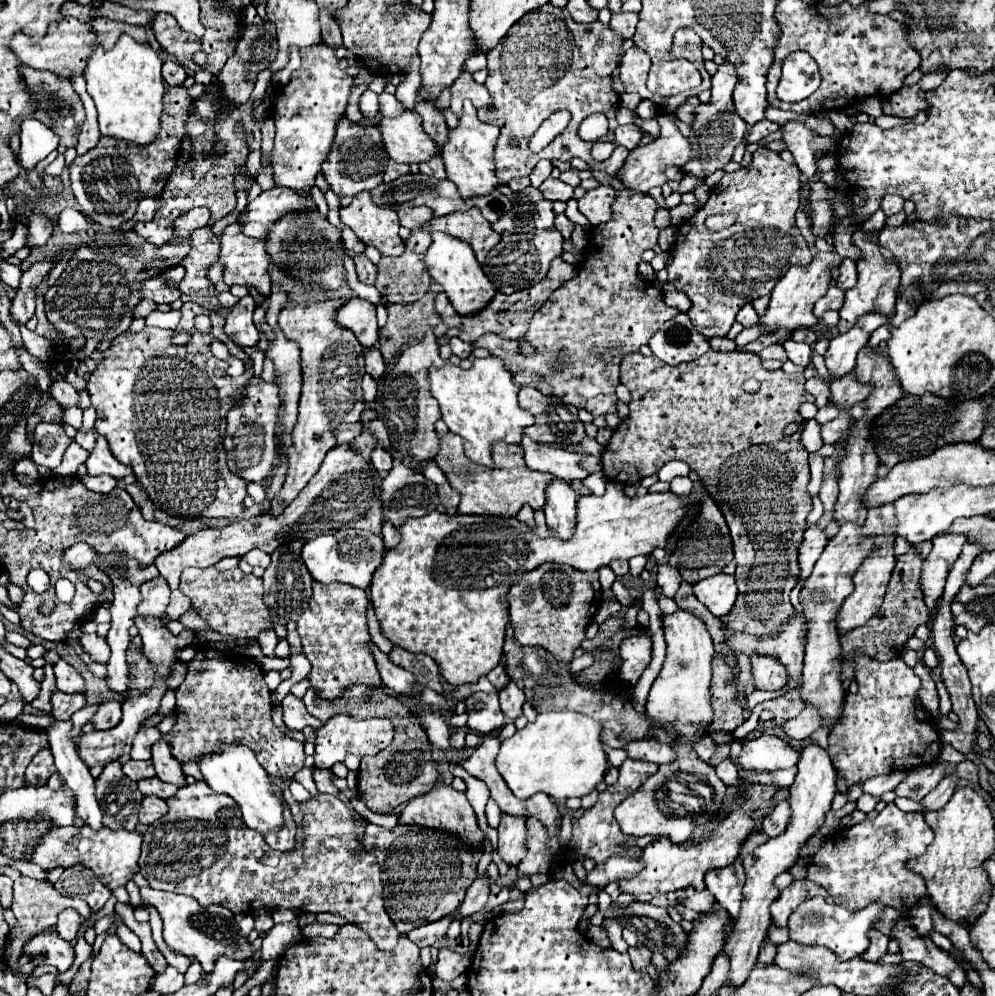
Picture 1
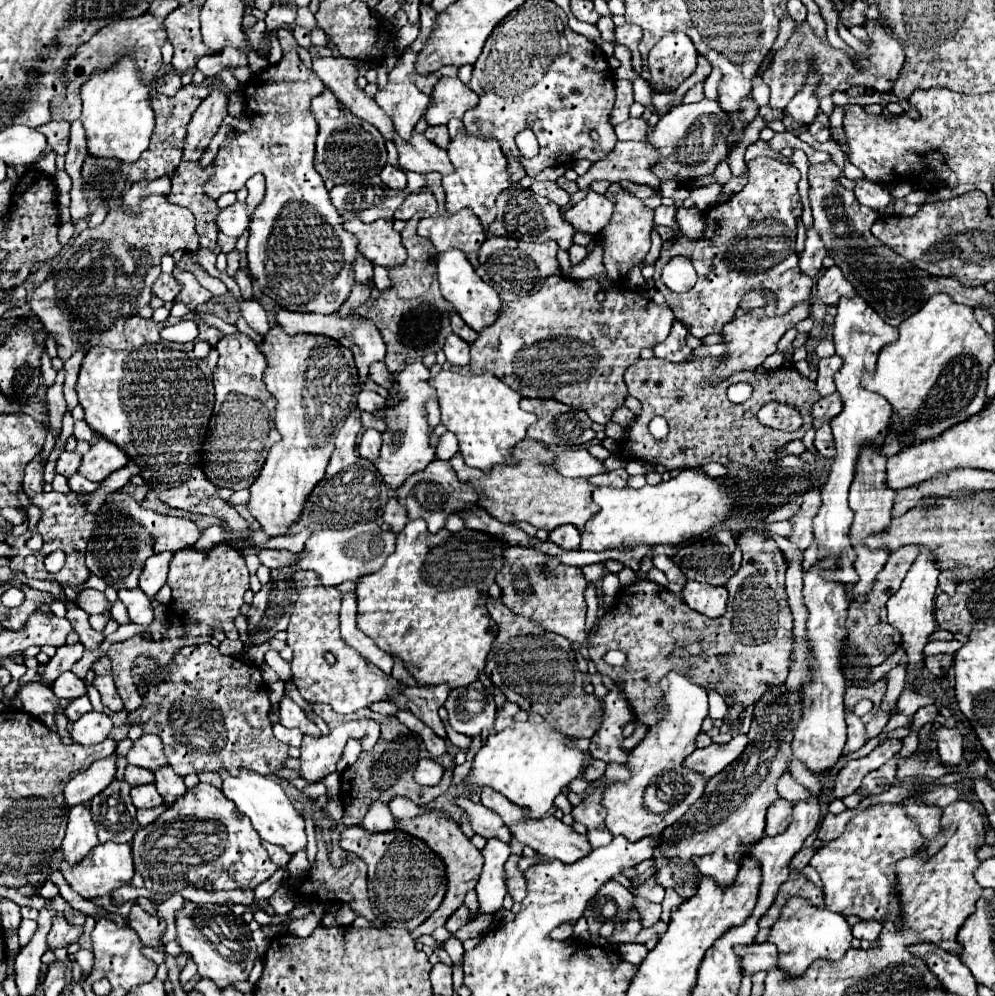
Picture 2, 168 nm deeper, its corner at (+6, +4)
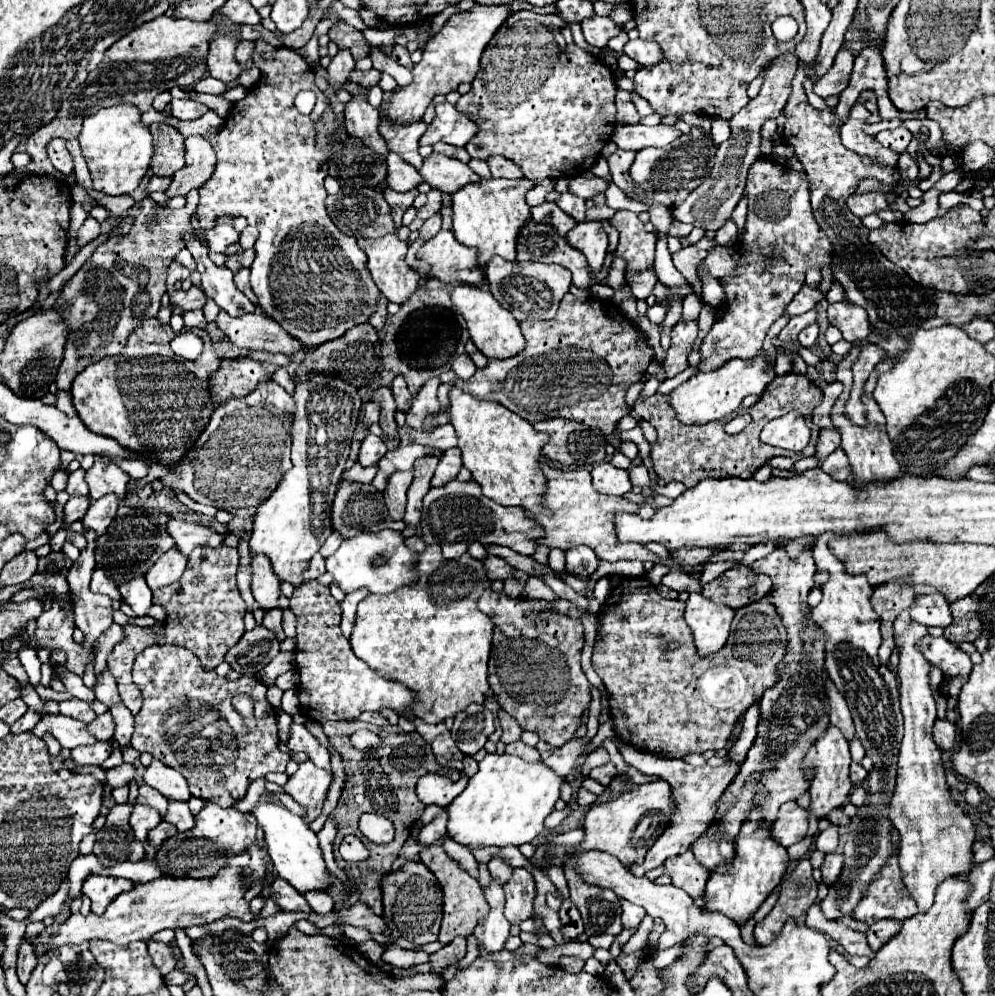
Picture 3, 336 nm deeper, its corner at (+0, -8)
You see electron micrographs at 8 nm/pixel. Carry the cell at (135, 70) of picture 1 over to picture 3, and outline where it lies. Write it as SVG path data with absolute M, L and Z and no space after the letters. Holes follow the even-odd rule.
M120 102L110 108L100 108L96 114L84 120L78 140L88 162L88 170L92 174L94 190L110 196L128 194L134 192L146 176L154 156L154 144L150 128L140 118L142 112L138 110L138 106L130 102Z

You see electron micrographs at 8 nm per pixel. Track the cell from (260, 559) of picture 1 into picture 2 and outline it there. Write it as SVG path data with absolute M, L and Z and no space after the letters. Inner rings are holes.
M260 550L258 558L264 566L268 568L282 568L282 566L292 566L294 562L300 560L300 552L288 552L288 550Z

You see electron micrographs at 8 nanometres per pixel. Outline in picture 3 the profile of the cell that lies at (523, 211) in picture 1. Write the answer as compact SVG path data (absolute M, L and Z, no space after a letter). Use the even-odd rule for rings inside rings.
M530 218L520 228L516 242L516 260L560 264L572 272L572 284L576 288L590 288L590 284L594 284L588 274L586 256L570 246L550 222L534 222Z

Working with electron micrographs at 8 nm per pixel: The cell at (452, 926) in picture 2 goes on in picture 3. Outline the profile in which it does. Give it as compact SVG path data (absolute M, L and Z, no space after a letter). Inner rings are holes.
M456 936L450 944L446 944L444 948L440 948L438 952L434 952L430 956L430 962L432 962L432 972L440 974L442 968L458 962L460 958L464 958L466 954L466 938L464 936Z

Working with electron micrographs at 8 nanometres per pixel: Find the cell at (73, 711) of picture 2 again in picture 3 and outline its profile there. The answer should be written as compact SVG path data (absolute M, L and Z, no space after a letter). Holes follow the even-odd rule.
M104 712L100 716L96 716L88 726L88 732L94 734L98 740L112 740L114 734L114 720L110 712Z

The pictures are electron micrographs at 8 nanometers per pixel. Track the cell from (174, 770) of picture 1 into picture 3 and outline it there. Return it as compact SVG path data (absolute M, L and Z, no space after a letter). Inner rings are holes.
M170 800L170 806L168 806L164 820L174 824L178 828L178 832L190 830L190 826L194 826L194 816L188 808L188 802L184 802L184 800Z

